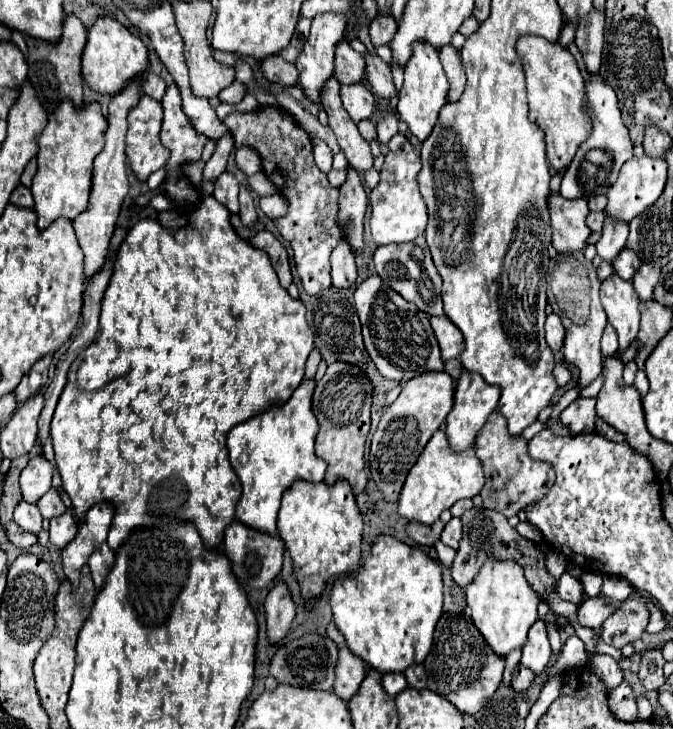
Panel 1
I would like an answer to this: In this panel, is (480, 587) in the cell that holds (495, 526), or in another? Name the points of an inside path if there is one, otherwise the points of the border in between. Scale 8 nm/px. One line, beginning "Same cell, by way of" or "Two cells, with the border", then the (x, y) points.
Two cells, with the border (464, 589), (477, 576), (482, 563), (485, 563), (488, 559), (509, 559), (517, 562), (518, 565), (524, 568), (529, 584), (536, 591)

